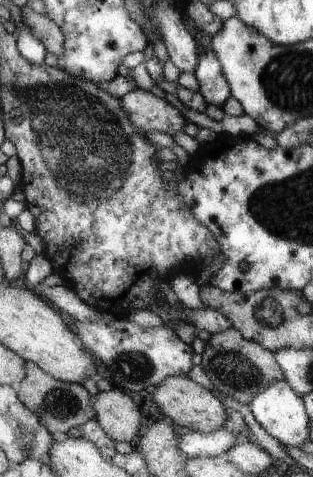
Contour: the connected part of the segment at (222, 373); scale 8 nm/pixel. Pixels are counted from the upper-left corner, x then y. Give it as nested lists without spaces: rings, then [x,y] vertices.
[[[230,328],[226,332],[211,334],[202,357],[201,366],[215,388],[222,395],[248,406],[270,383],[286,380],[275,353],[264,348],[264,345],[245,338],[238,329]]]

